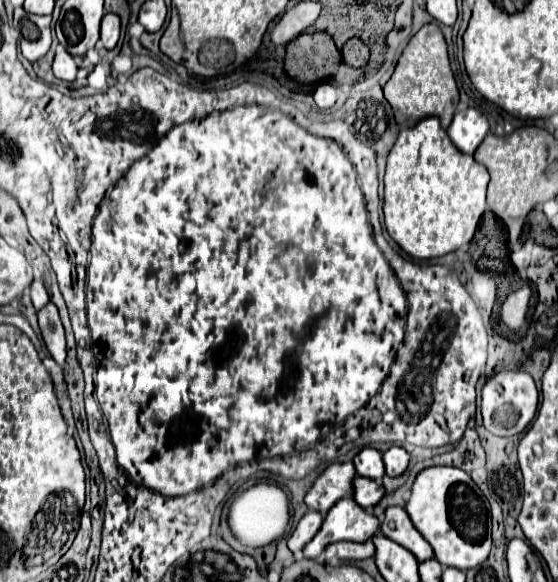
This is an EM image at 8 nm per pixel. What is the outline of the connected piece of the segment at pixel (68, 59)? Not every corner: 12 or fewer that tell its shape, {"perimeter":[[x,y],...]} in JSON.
{"perimeter":[[59,47],[53,73],[61,81],[75,81],[79,67]]}

